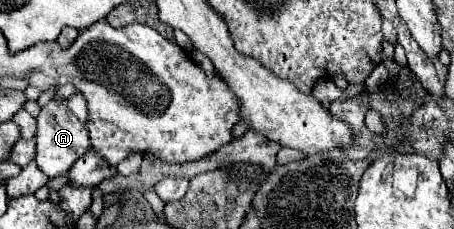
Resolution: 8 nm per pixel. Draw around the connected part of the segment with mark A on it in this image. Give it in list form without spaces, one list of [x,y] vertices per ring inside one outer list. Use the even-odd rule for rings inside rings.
[[[51,100],[47,106],[41,108],[37,116],[37,132],[35,132],[35,146],[37,166],[49,176],[65,174],[87,150],[89,150],[89,136],[85,134],[85,126],[63,106],[63,100]]]

